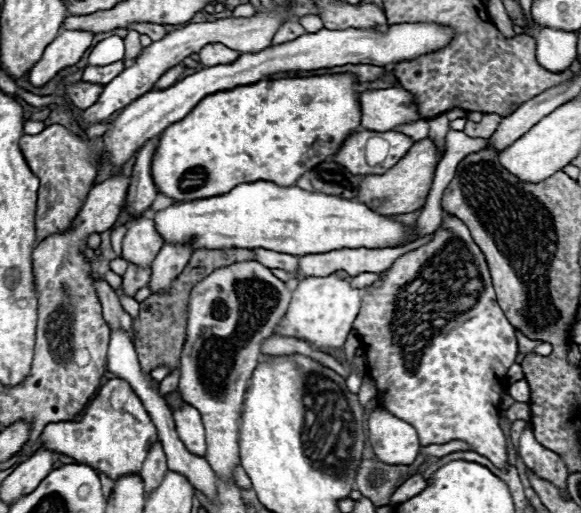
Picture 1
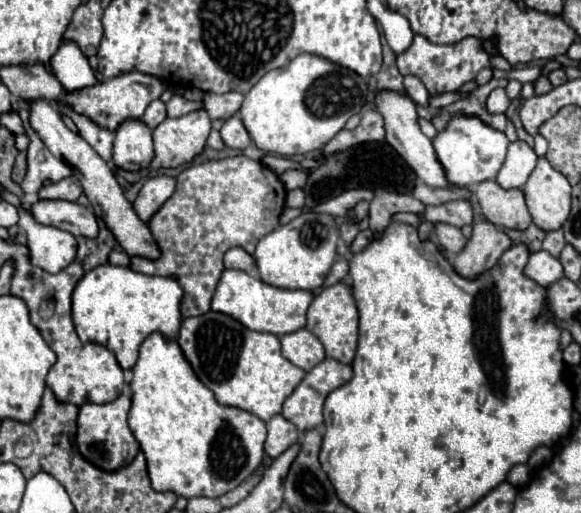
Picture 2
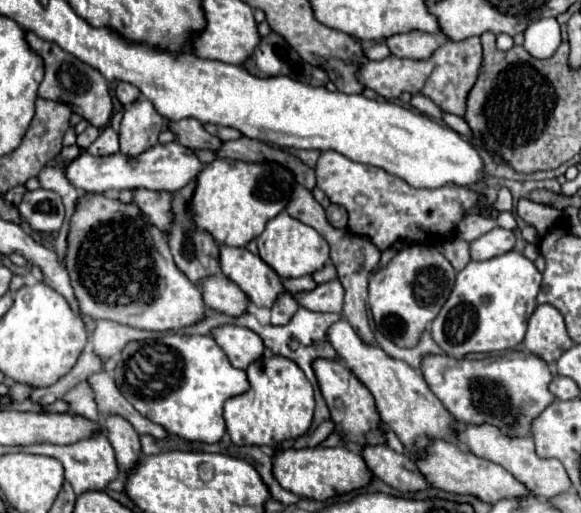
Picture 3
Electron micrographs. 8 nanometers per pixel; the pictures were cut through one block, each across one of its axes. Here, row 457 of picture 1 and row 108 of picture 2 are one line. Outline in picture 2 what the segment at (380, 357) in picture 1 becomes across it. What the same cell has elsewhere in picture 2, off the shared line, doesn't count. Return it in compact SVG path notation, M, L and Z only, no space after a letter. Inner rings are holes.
M498 88L498 90L492 90L490 92L490 96L486 100L486 110L490 114L502 114L502 112L506 112L508 104L510 104L510 100L508 100L504 88Z

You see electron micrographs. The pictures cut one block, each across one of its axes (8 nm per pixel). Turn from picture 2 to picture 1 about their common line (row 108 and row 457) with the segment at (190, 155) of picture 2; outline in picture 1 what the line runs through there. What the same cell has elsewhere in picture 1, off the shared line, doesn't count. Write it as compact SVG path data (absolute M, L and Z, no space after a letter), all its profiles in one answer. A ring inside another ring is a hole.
M184 404L180 410L174 410L174 420L176 420L178 436L184 442L186 450L190 454L204 458L206 440L204 440L204 426L200 420L200 412L194 406Z

